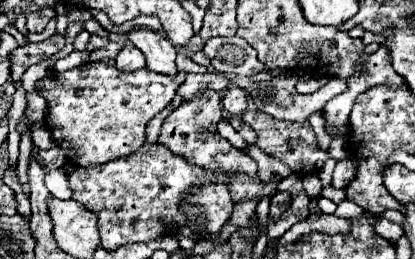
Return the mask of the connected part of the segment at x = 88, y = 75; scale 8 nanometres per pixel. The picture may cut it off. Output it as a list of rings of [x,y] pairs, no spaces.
[[[99,60],[85,62],[63,74],[49,74],[37,80],[37,90],[47,100],[47,128],[51,130],[55,144],[67,154],[69,162],[73,166],[101,166],[121,156],[131,156],[131,152],[137,152],[143,146],[147,122],[175,98],[175,92],[185,82],[185,76],[185,72],[179,72],[179,76],[155,74],[147,68],[127,74],[119,72],[113,60]]]

